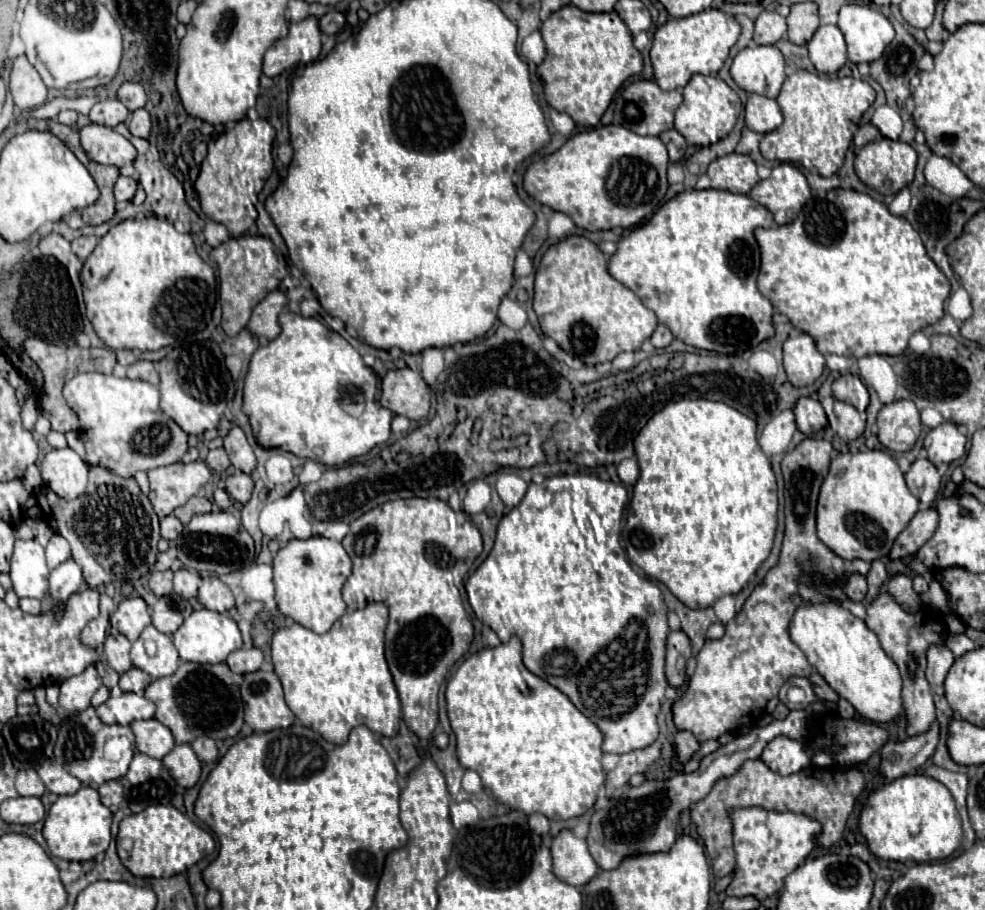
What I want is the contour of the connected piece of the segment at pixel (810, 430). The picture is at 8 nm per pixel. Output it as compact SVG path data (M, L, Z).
M800 397L796 407L794 407L794 415L796 415L796 425L798 429L806 435L806 437L814 437L818 435L826 425L826 413L822 409L822 405L810 397Z

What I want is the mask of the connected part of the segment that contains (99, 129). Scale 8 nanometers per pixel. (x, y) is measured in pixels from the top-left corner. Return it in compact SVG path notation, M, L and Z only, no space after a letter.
M90 123L82 127L78 133L82 149L86 151L88 159L96 163L122 167L124 163L132 163L136 157L136 149L132 147L132 143L110 127Z

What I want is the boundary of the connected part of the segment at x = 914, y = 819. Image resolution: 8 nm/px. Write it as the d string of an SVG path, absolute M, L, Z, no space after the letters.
M904 775L870 793L858 829L868 849L884 861L926 863L950 857L962 841L962 823L950 791L926 775Z

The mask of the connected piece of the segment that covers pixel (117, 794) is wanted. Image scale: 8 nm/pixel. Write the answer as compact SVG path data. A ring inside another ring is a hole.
M106 781L104 785L100 785L98 789L100 799L106 807L118 807L122 803L122 783L120 781Z

